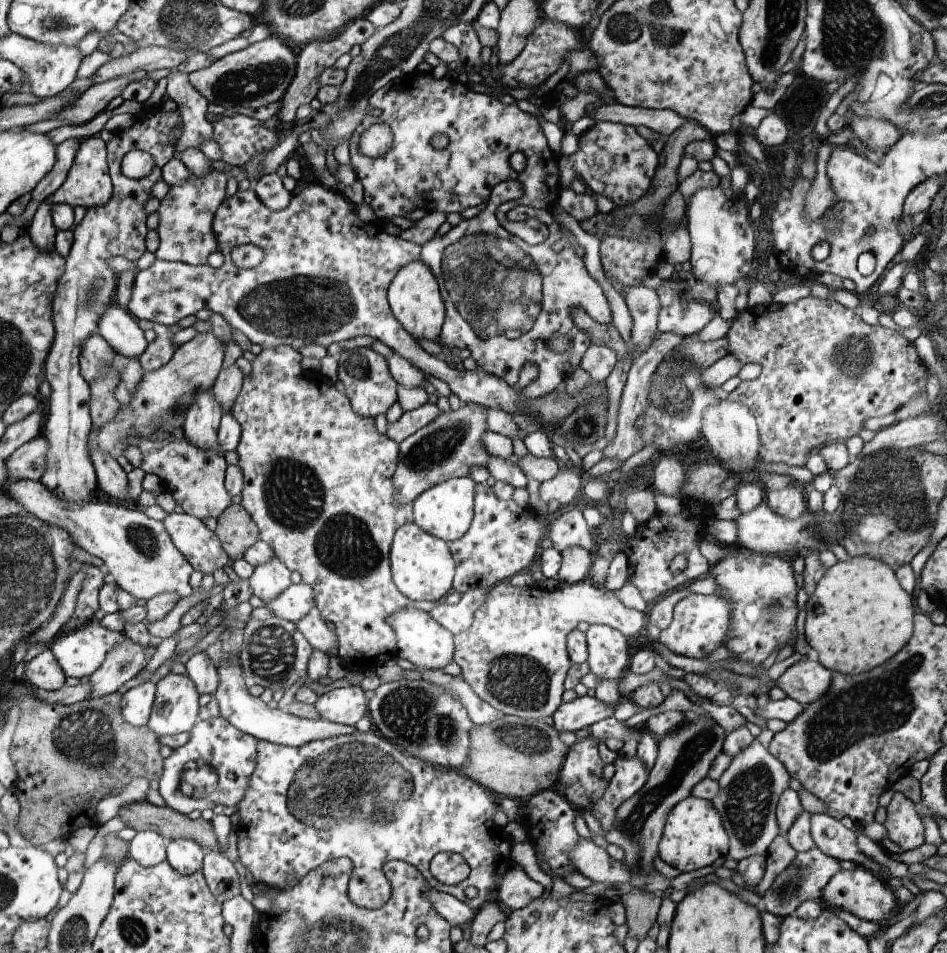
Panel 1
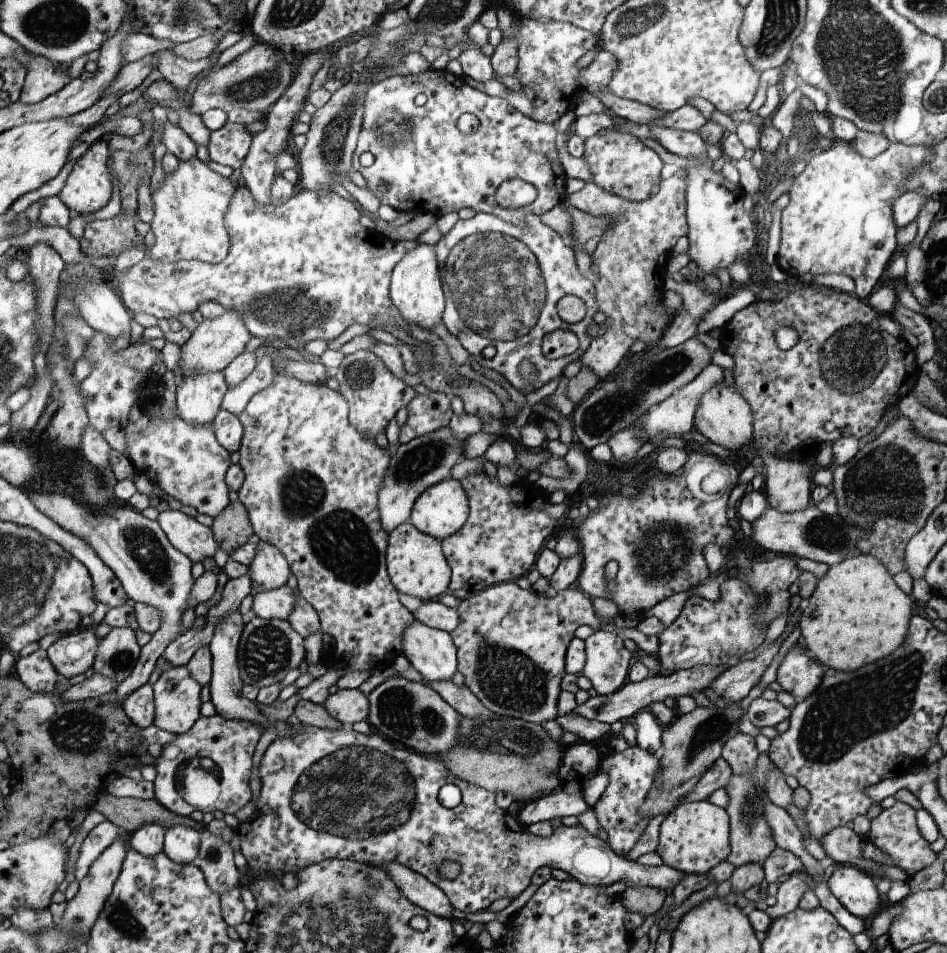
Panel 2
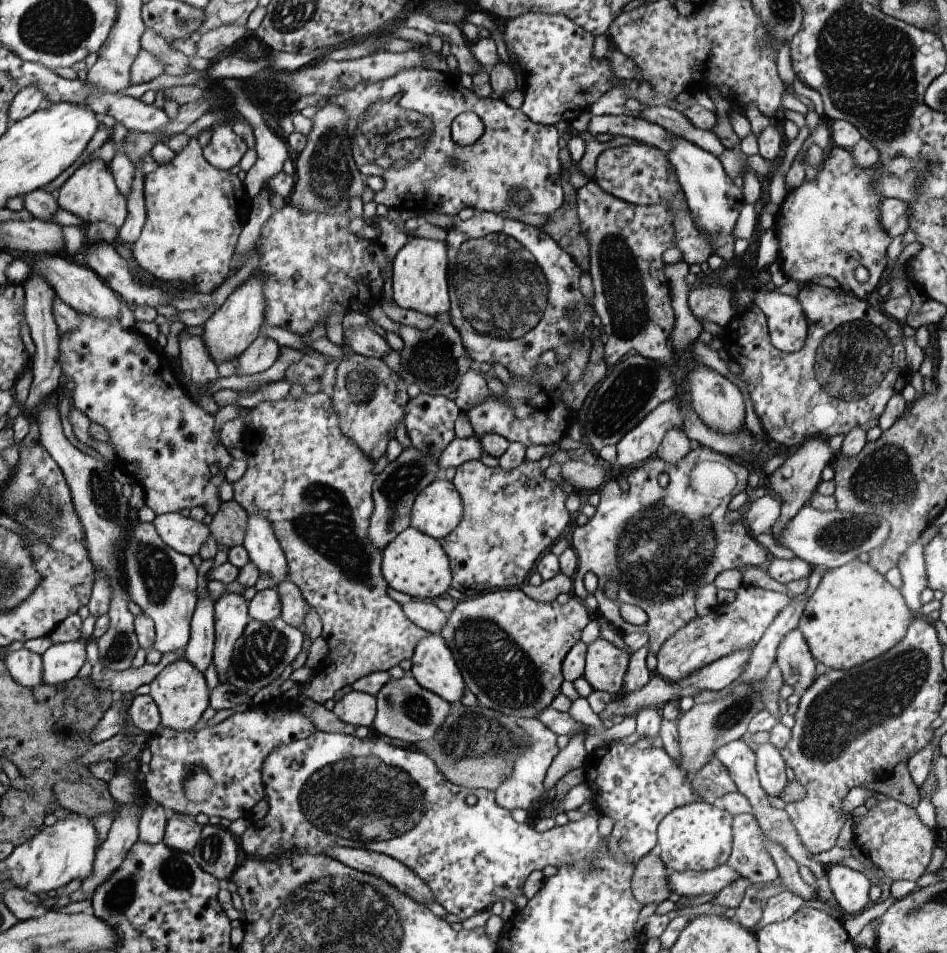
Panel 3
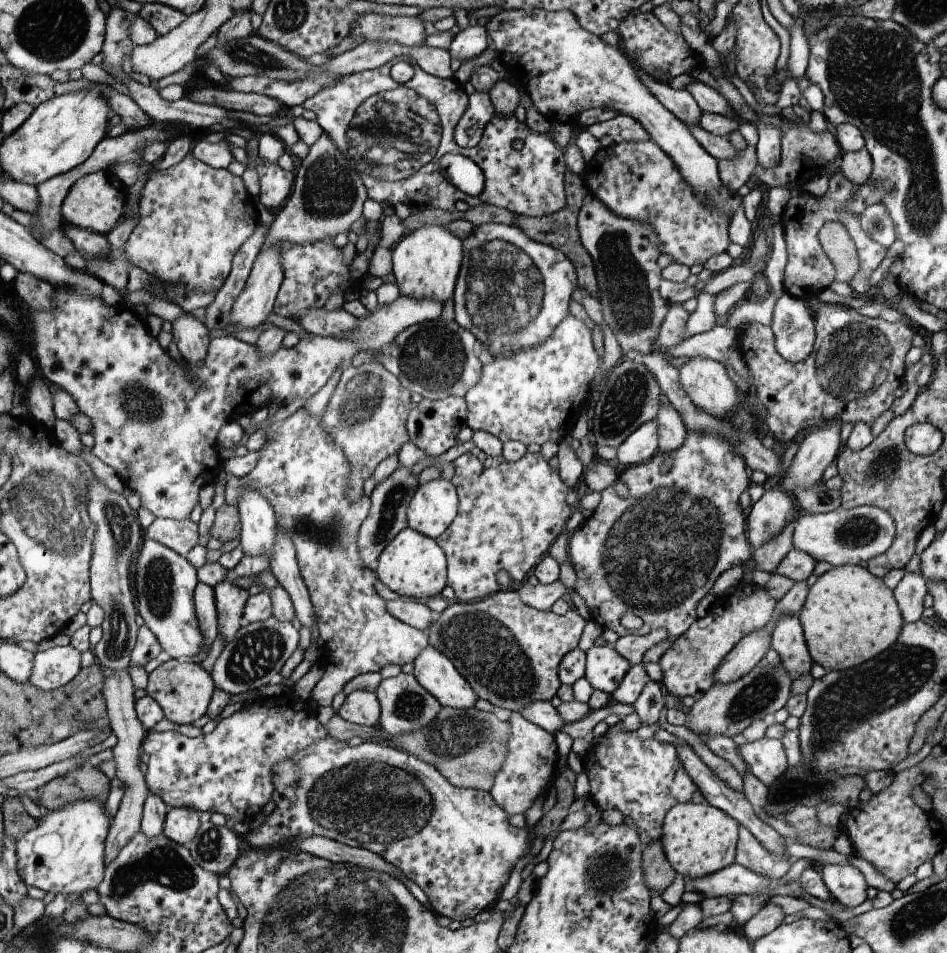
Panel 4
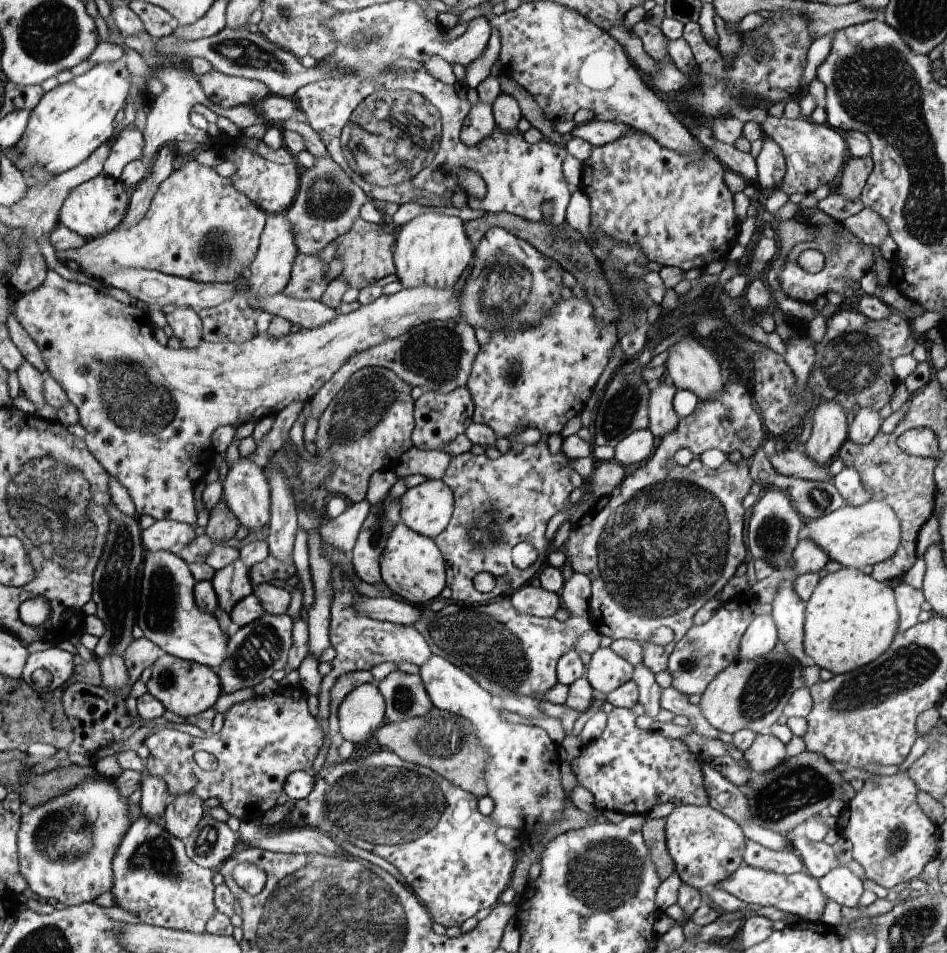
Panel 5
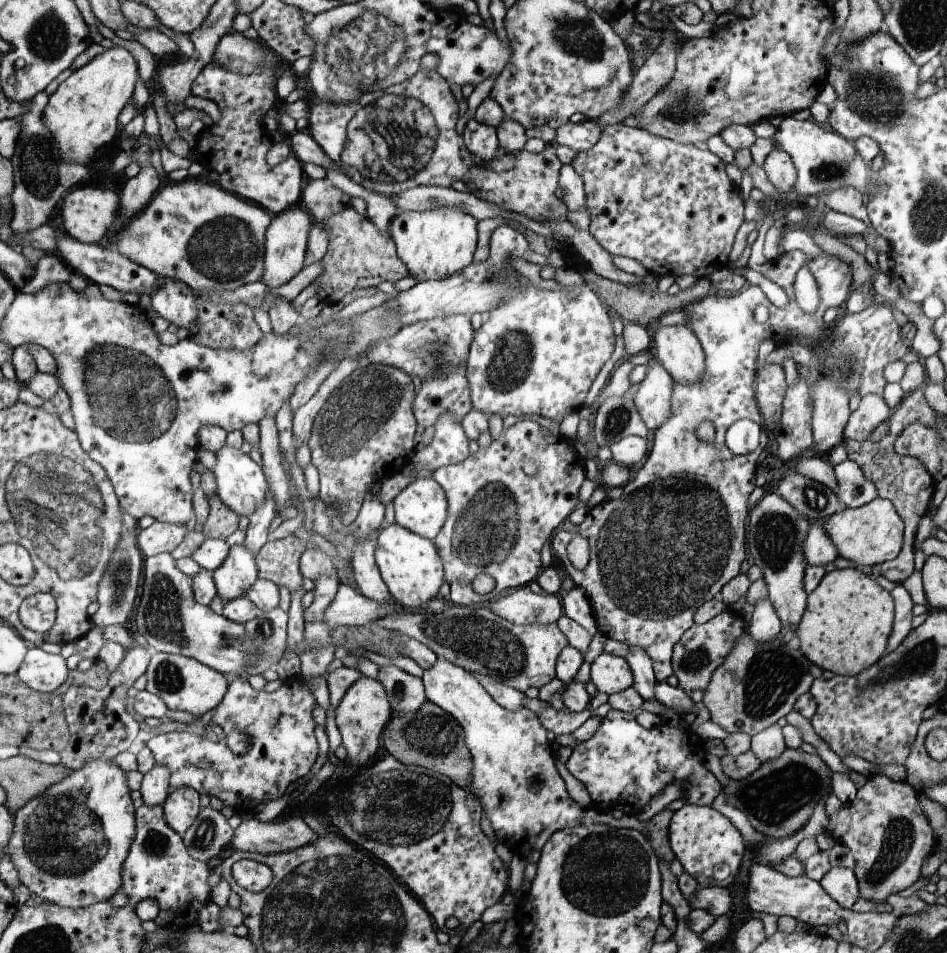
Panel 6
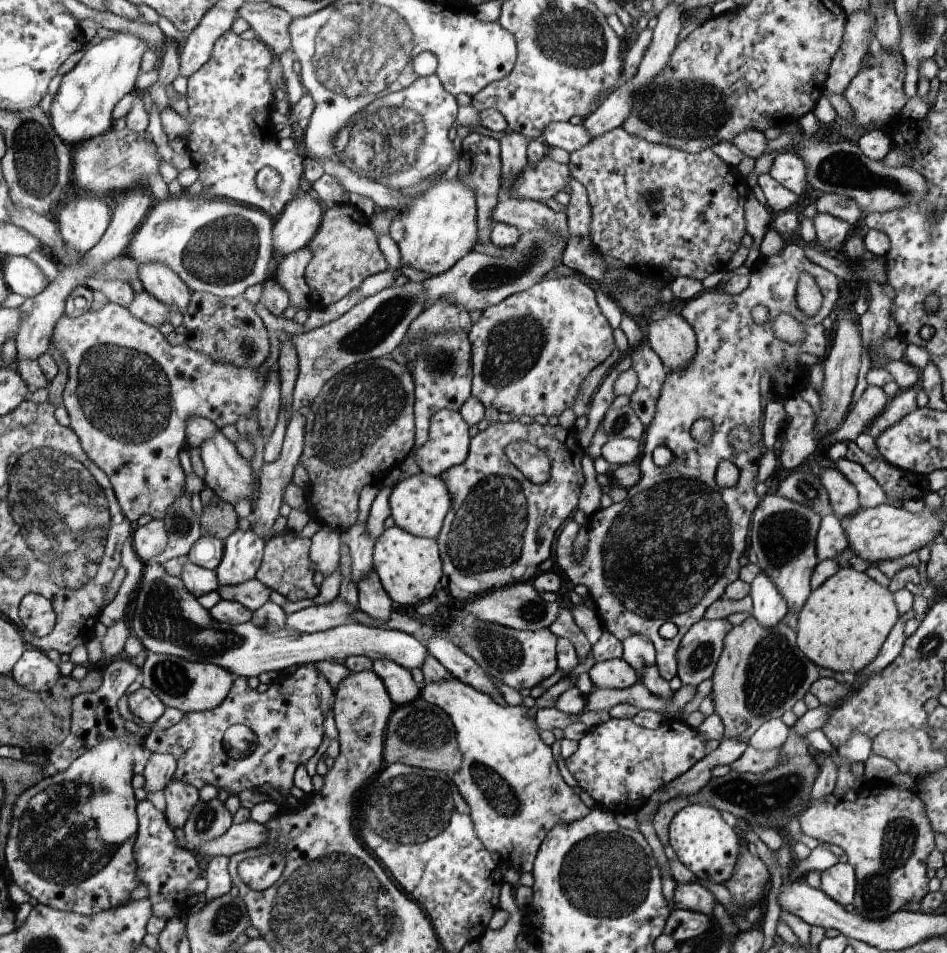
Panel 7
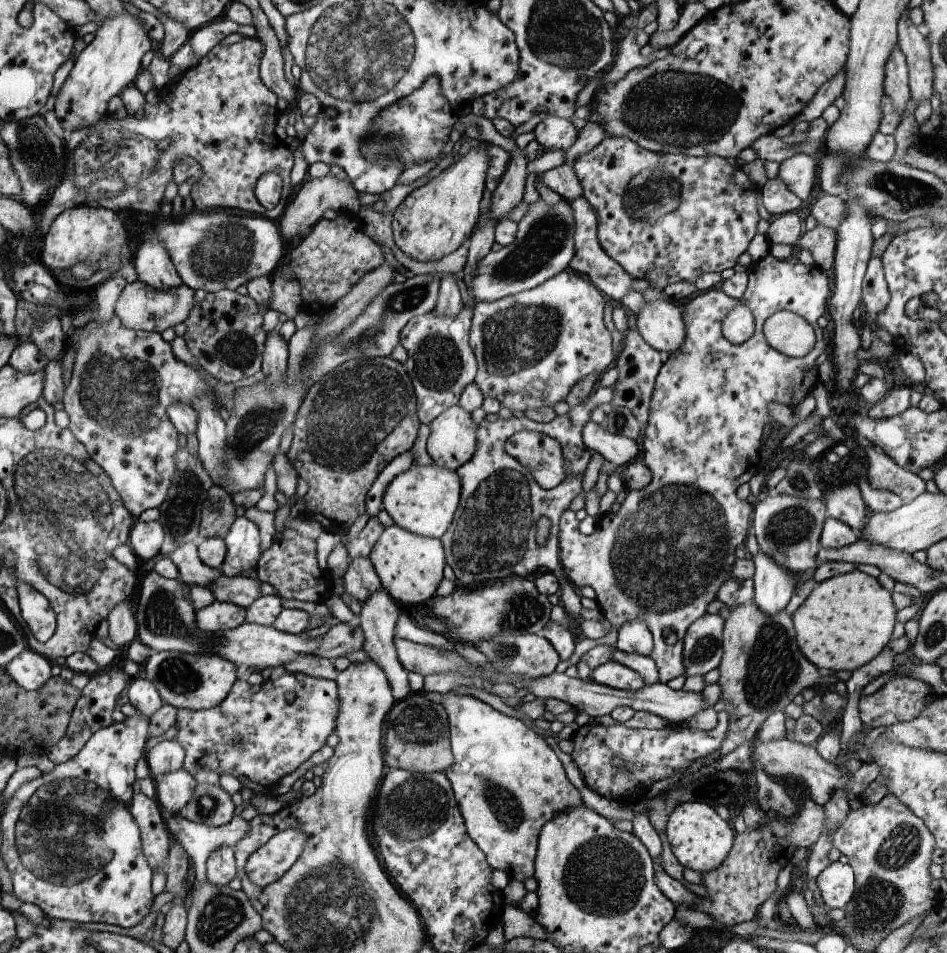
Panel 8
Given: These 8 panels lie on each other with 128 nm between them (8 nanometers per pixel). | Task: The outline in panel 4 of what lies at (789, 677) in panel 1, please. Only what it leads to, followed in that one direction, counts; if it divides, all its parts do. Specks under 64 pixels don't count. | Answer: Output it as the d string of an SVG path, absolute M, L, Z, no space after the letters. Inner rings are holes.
M799 615L779 617L771 634L771 648L778 652L791 681L810 673L814 662L805 641Z

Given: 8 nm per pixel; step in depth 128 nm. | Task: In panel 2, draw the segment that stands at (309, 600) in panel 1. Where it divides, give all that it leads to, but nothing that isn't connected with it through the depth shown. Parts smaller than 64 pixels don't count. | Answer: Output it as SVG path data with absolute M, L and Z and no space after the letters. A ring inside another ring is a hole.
M287 584L279 589L258 593L253 598L252 610L263 619L288 621L297 605L297 592Z

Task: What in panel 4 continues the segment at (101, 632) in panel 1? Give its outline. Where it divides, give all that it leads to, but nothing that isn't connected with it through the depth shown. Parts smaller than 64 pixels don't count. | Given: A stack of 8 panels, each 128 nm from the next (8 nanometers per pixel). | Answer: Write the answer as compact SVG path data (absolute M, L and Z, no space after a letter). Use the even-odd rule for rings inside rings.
M71 644L44 649L35 657L33 673L28 681L42 690L59 689L80 672L80 652Z

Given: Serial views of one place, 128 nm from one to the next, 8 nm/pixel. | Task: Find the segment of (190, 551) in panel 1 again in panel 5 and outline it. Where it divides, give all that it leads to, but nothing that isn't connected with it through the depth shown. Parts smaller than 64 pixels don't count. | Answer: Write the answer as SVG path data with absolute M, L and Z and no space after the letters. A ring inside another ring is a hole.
M162 519L142 530L141 541L146 551L167 550L178 555L196 537L191 524Z

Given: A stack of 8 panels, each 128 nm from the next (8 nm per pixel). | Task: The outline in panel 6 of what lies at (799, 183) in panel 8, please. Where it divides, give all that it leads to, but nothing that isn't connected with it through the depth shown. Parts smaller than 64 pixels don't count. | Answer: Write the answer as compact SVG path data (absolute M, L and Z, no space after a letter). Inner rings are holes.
M774 146L766 157L762 168L767 174L767 179L779 193L793 190L797 179L797 170L792 157L782 149Z

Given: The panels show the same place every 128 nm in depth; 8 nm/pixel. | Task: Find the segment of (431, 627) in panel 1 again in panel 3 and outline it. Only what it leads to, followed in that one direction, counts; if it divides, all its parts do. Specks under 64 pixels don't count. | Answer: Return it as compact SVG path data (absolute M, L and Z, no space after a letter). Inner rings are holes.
M428 633L416 646L411 661L413 677L449 703L460 702L464 681L452 657L452 648L440 633Z

